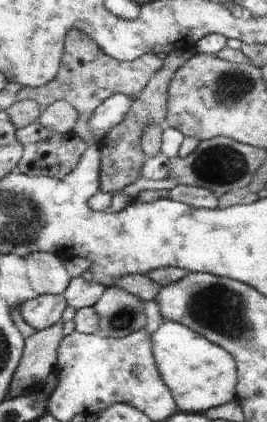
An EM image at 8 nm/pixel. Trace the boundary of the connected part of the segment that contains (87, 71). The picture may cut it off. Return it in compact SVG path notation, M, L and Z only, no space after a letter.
M69 29L64 37L64 56L57 77L42 87L24 87L19 92L19 100L32 100L41 108L65 99L78 110L79 120L73 132L87 144L96 144L97 137L90 127L90 119L97 108L114 94L123 93L136 97L143 92L149 81L165 66L164 58L158 54L147 53L132 61L118 61L106 55L100 46L87 33L79 29Z

